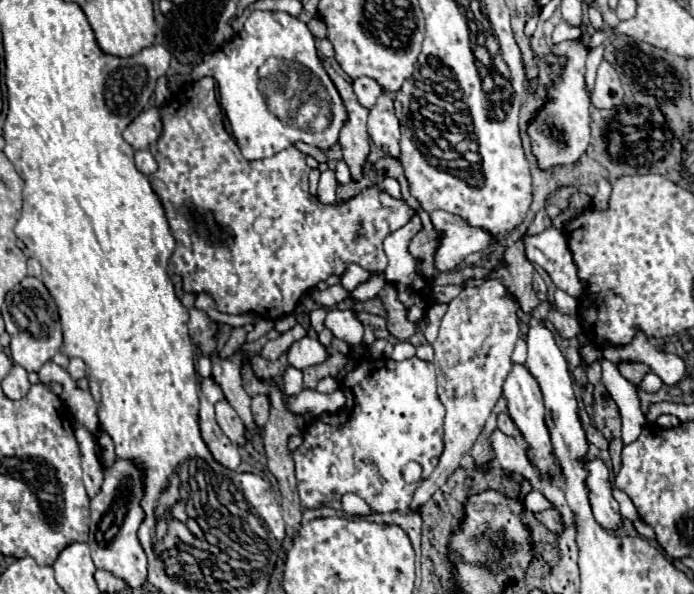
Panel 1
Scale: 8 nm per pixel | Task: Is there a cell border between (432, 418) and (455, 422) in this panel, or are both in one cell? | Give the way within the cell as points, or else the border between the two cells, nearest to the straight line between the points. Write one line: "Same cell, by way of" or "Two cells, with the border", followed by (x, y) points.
Two cells, with the border (413, 496), (422, 481), (432, 475), (444, 451), (443, 439), (445, 430), (443, 423), (445, 420), (445, 408), (438, 396), (437, 373), (433, 362)

